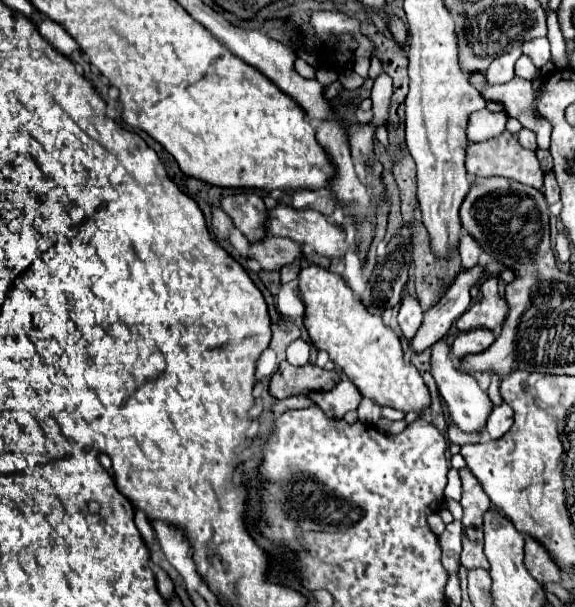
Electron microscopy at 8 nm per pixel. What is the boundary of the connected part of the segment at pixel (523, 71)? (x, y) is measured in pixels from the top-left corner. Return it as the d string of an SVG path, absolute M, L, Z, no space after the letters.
M521 56L515 64L515 75L525 80L537 80L541 78L541 70L535 68L527 56Z

